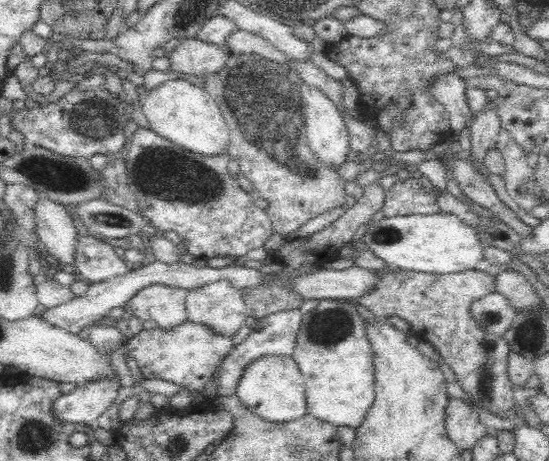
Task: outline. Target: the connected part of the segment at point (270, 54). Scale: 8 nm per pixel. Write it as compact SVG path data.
M243 29L233 31L227 39L227 50L235 55L259 55L277 64L287 65L289 59L267 39Z

